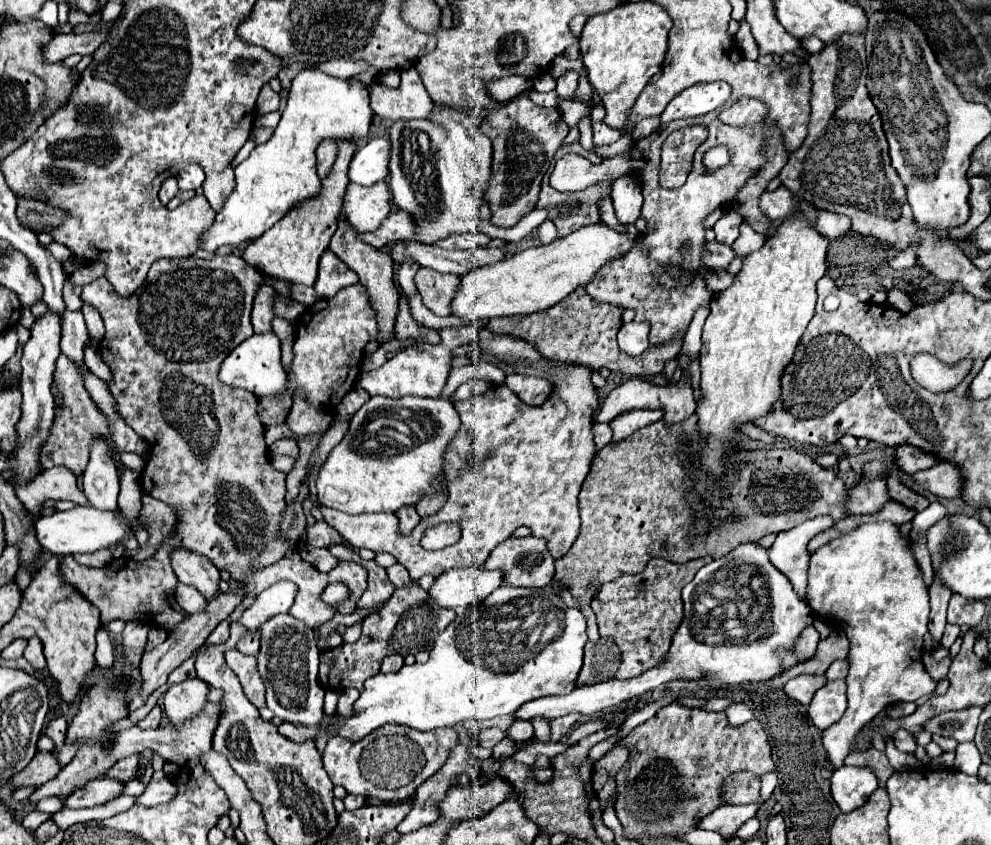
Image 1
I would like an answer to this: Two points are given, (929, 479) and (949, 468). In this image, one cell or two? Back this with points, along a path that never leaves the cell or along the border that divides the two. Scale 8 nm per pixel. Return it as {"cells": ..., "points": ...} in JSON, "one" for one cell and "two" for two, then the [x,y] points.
{"cells":"one","points":[[938,469]]}

